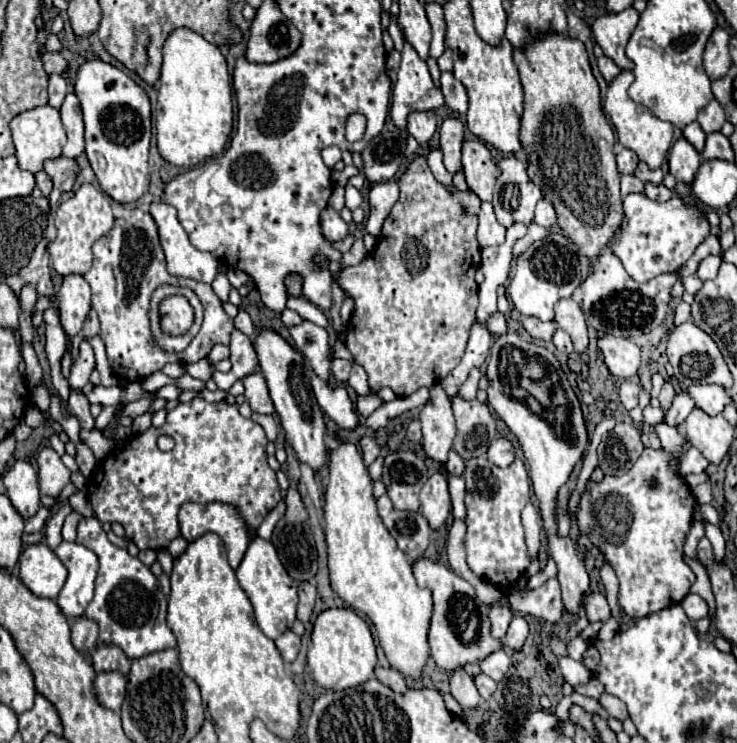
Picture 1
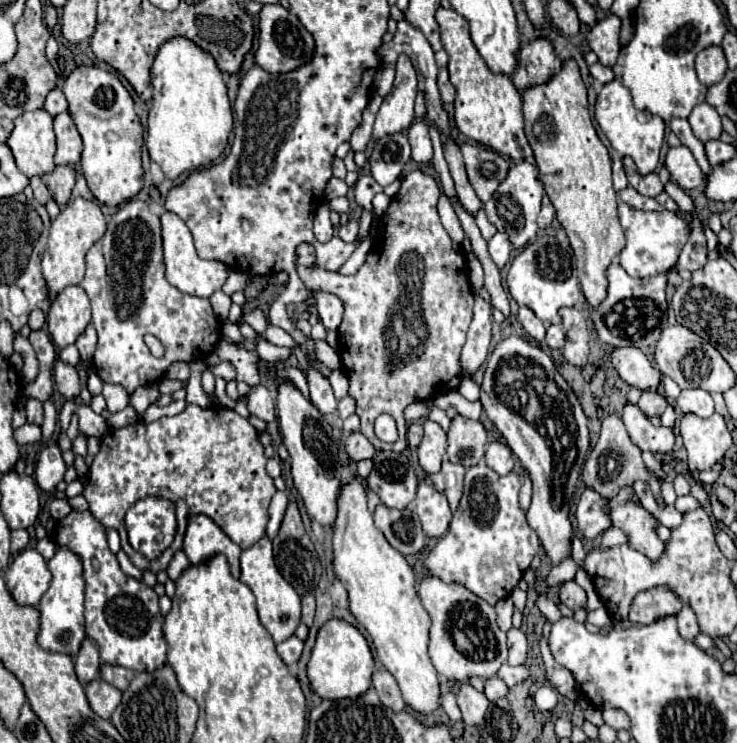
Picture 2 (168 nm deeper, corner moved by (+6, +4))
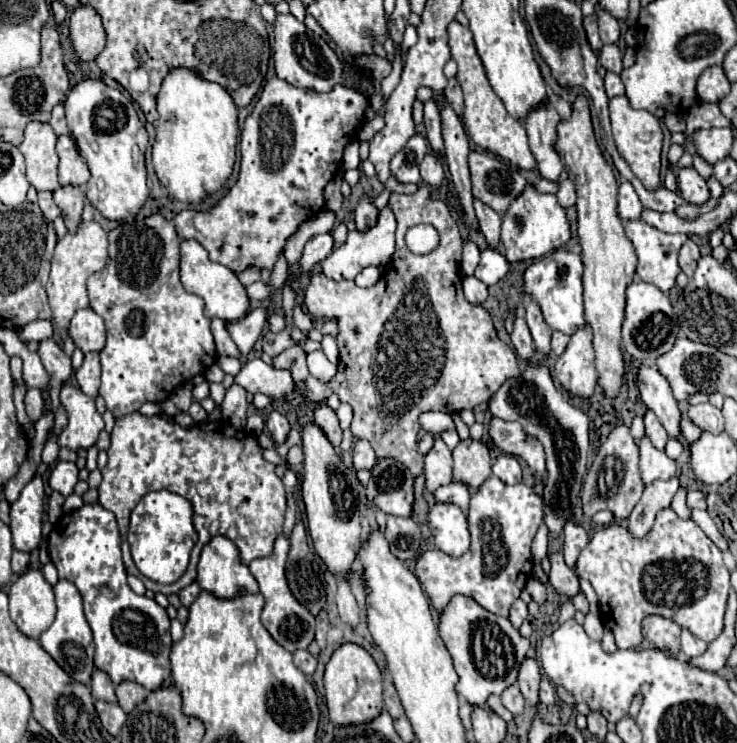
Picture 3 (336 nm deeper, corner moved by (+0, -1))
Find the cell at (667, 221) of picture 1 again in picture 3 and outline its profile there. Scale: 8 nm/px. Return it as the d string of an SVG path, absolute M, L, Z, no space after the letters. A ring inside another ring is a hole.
M642 220L624 222L624 230L626 230L626 236L632 240L632 244L636 248L636 256L638 256L636 276L642 282L654 284L662 292L668 292L672 286L676 286L676 276L680 272L678 252L682 248L682 244L688 240L688 236L686 234L666 234L666 232L660 232L658 228L650 226L650 224L642 222Z

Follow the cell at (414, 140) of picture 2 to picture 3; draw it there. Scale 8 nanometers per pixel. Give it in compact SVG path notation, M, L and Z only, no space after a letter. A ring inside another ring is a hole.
M428 154L428 156L424 158L424 162L422 162L422 166L420 166L420 174L422 174L422 182L424 182L424 184L430 184L430 186L434 186L434 188L438 188L438 186L444 182L444 178L446 178L442 164L440 164L438 158L434 158L432 154Z

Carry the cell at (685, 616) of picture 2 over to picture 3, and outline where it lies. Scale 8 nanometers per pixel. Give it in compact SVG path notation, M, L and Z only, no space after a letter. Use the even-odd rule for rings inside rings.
M682 630L682 638L680 638L680 646L682 646L682 652L686 654L686 658L694 658L694 656L700 656L706 652L708 644L696 636L692 636L688 630Z

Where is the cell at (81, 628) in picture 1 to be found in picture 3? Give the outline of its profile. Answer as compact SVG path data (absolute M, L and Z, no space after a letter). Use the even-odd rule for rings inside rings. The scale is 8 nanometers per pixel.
M96 670L92 676L92 684L90 684L90 692L96 700L102 702L116 702L116 694L114 694L114 684L110 682L110 676L106 672Z

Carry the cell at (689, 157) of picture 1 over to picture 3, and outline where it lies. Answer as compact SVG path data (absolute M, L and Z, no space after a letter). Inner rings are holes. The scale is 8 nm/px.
M682 168L678 172L678 192L688 204L706 204L710 198L704 178L698 176L694 168Z

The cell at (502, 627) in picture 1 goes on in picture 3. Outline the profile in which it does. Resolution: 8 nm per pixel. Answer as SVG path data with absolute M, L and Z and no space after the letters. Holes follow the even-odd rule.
M520 598L512 604L512 608L510 608L510 622L512 622L512 626L514 628L520 628L520 624L524 622L524 618L528 616L528 606L526 606L526 602L522 602Z

